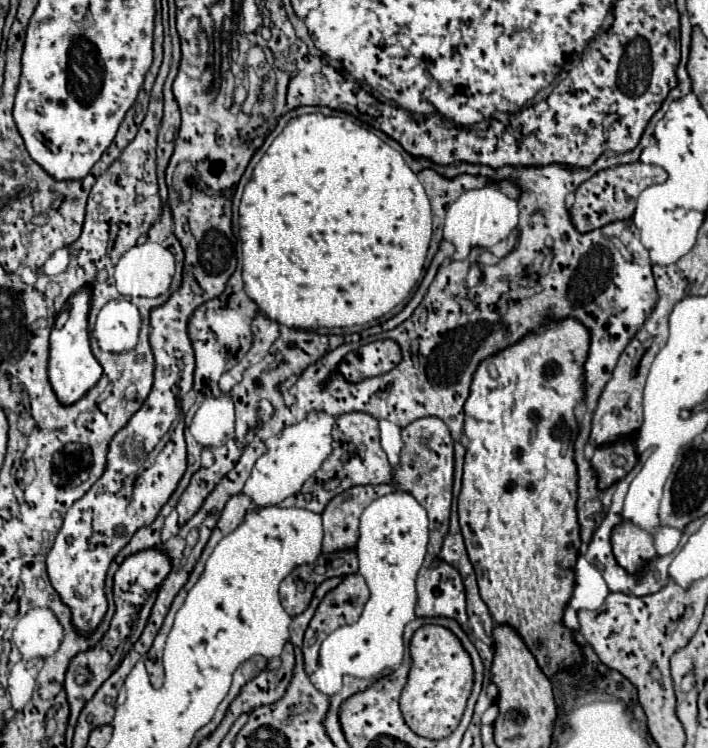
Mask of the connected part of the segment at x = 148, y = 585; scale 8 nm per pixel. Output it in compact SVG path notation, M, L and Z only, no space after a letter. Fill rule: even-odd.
M153 548L147 552L137 552L133 556L129 556L117 570L113 585L113 600L115 603L115 616L111 620L109 630L105 632L105 636L95 644L95 648L89 648L85 652L79 652L71 658L67 672L65 672L65 692L67 692L67 702L71 708L71 718L69 718L69 732L71 726L75 726L75 720L83 708L83 704L97 692L97 688L109 678L109 674L113 674L113 670L121 664L121 658L125 658L125 654L129 652L129 648L137 642L137 638L141 636L147 620L149 620L149 612L153 608L157 590L161 586L161 582L165 580L165 576L171 570L171 562L169 558ZM87 664L93 670L93 678L85 684L77 684L75 682L75 668Z

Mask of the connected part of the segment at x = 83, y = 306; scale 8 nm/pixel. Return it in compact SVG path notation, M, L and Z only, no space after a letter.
M83 286L81 290L77 290L69 298L69 304L71 304L71 312L69 312L69 320L65 322L65 326L61 330L57 328L51 330L51 352L49 352L49 378L51 378L57 398L63 404L77 402L87 390L91 390L97 384L97 380L103 374L103 368L93 356L91 346L89 346L91 286Z

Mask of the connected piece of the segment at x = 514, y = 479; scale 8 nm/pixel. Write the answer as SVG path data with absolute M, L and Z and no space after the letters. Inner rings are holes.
M547 318L543 322L543 326L525 334L519 342L503 348L501 352L485 358L477 366L473 380L471 380L469 398L463 404L463 412L465 412L463 434L467 440L467 450L465 450L465 464L463 464L463 486L461 486L461 494L459 494L459 524L461 524L461 534L465 538L465 546L469 552L469 560L477 572L481 598L485 600L493 620L497 624L509 624L517 630L517 634L525 640L527 648L531 650L537 664L541 666L541 670L547 676L555 674L561 666L577 666L583 662L579 646L575 644L571 632L563 626L563 612L573 594L573 586L575 586L573 568L575 568L575 560L577 560L579 546L581 546L581 534L579 534L581 530L579 530L577 508L575 508L577 506L577 464L575 464L575 452L573 452L573 442L575 442L575 436L579 434L579 422L577 422L573 410L577 404L581 404L585 400L583 382L585 382L585 362L587 362L587 354L589 354L589 342L591 342L589 330L579 320Z

